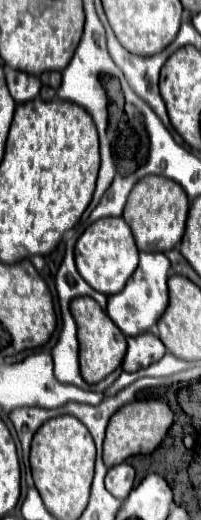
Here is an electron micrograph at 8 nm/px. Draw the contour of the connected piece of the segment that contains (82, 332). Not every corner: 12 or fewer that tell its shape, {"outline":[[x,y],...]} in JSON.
{"outline":[[74,298],[82,378],[122,364],[126,336],[92,298]]}

